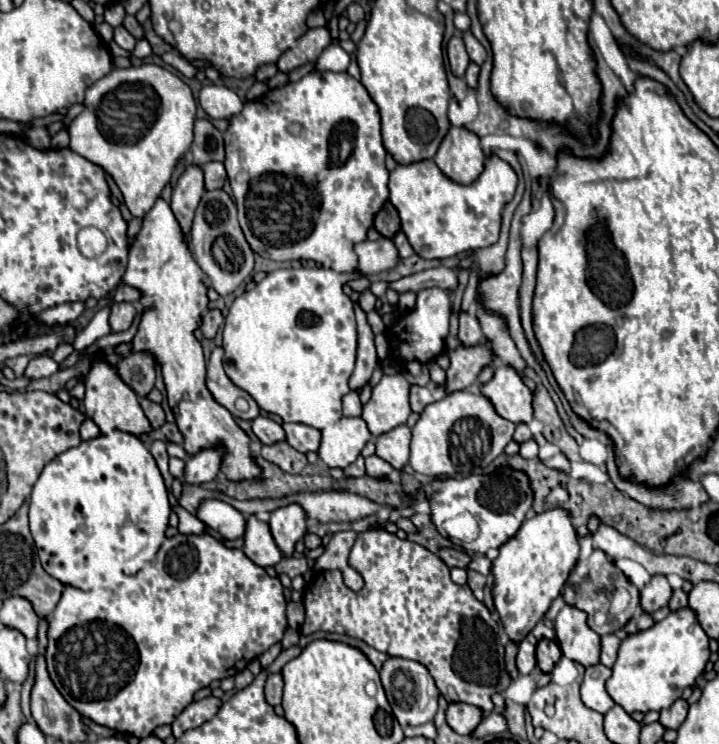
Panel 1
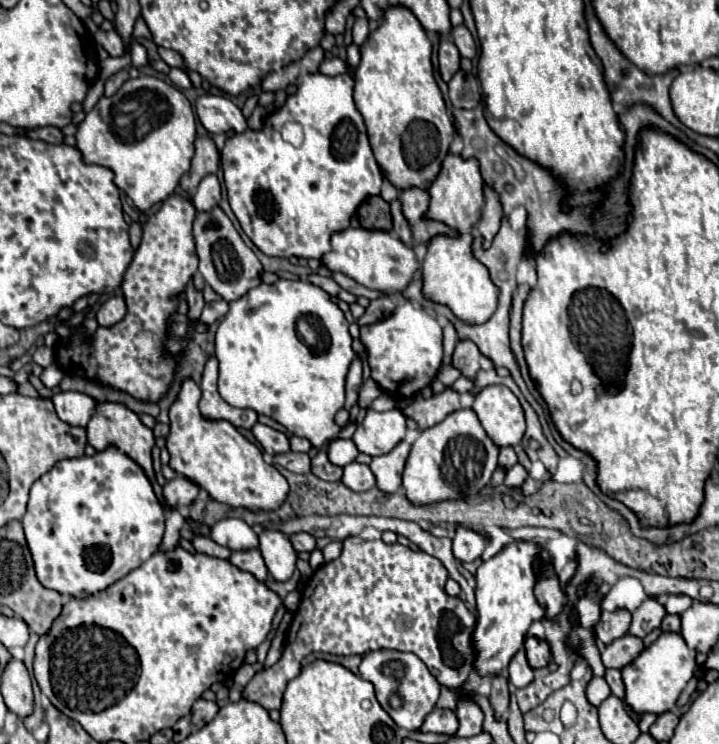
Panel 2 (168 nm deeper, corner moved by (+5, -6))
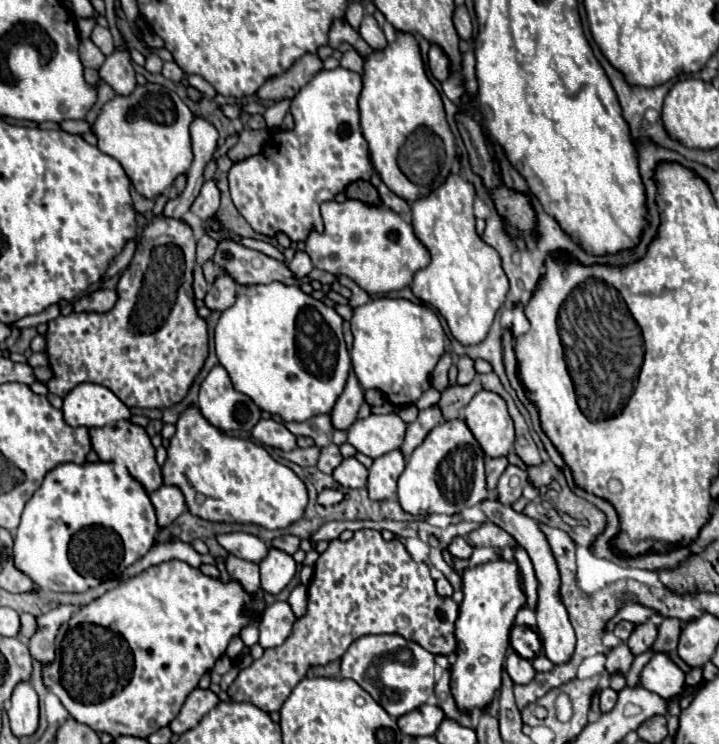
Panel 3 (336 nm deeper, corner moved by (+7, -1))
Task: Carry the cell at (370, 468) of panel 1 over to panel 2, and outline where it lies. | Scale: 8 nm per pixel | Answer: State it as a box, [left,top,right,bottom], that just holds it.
[341,461,375,491]

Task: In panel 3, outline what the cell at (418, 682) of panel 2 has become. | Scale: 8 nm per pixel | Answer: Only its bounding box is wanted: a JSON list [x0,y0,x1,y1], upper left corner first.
[341,634,435,718]

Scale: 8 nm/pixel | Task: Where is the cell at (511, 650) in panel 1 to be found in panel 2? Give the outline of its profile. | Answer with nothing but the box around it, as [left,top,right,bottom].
[489,675,509,721]

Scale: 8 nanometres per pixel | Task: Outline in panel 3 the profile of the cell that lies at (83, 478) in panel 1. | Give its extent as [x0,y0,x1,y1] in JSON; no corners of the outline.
[15,462,161,592]

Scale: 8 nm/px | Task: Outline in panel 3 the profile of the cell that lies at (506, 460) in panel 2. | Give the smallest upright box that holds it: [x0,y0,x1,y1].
[485,456,509,492]

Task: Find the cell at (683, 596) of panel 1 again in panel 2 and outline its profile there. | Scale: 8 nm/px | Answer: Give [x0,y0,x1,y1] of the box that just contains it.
[661,615,681,633]

